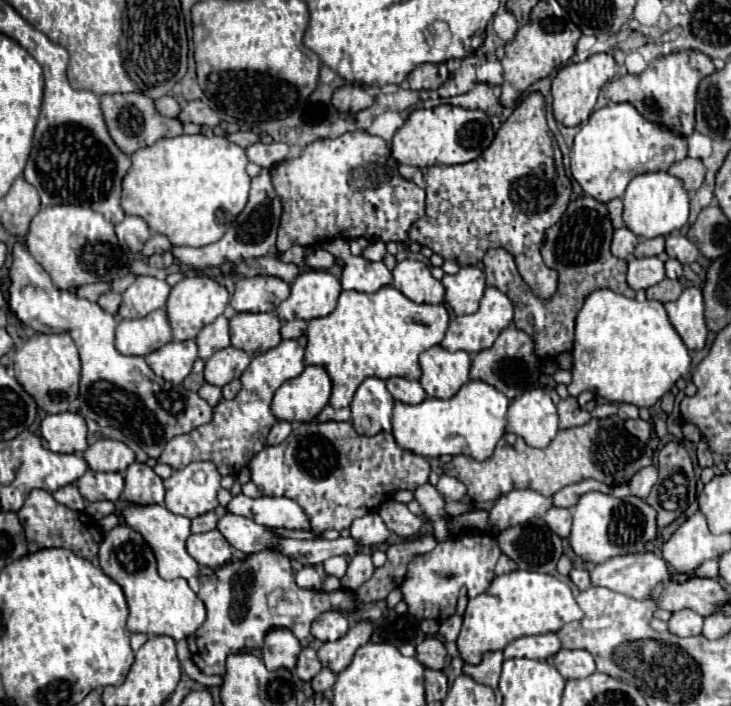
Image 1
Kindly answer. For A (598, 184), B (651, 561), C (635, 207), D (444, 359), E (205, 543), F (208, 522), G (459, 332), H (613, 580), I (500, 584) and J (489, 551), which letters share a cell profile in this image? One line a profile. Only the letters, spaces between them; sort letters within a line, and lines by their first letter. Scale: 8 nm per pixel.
A
B H
C
D
E
F
G
I
J

